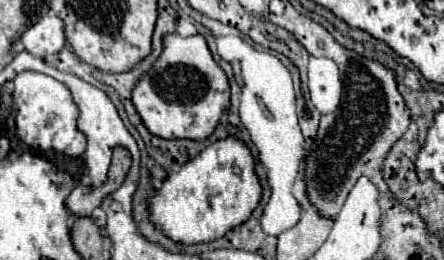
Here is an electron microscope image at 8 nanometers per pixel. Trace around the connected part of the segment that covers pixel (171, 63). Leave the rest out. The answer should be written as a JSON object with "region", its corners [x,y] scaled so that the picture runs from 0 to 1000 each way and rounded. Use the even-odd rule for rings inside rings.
{"region":[[[369,138],[369,200],[315,300],[297,392],[329,492],[360,531],[459,538],[486,500],[505,423],[518,408],[518,323],[505,269],[477,223],[459,138]]]}

